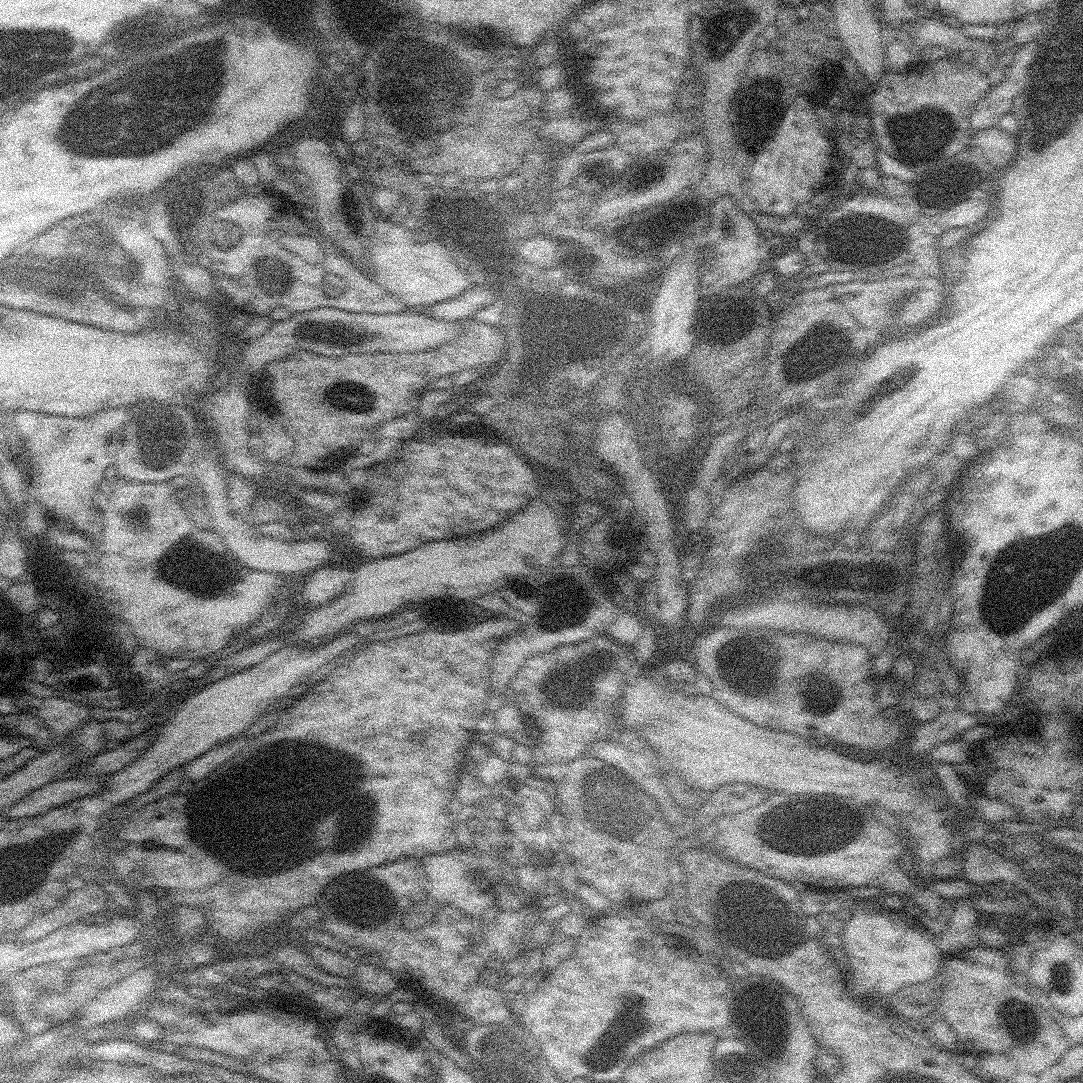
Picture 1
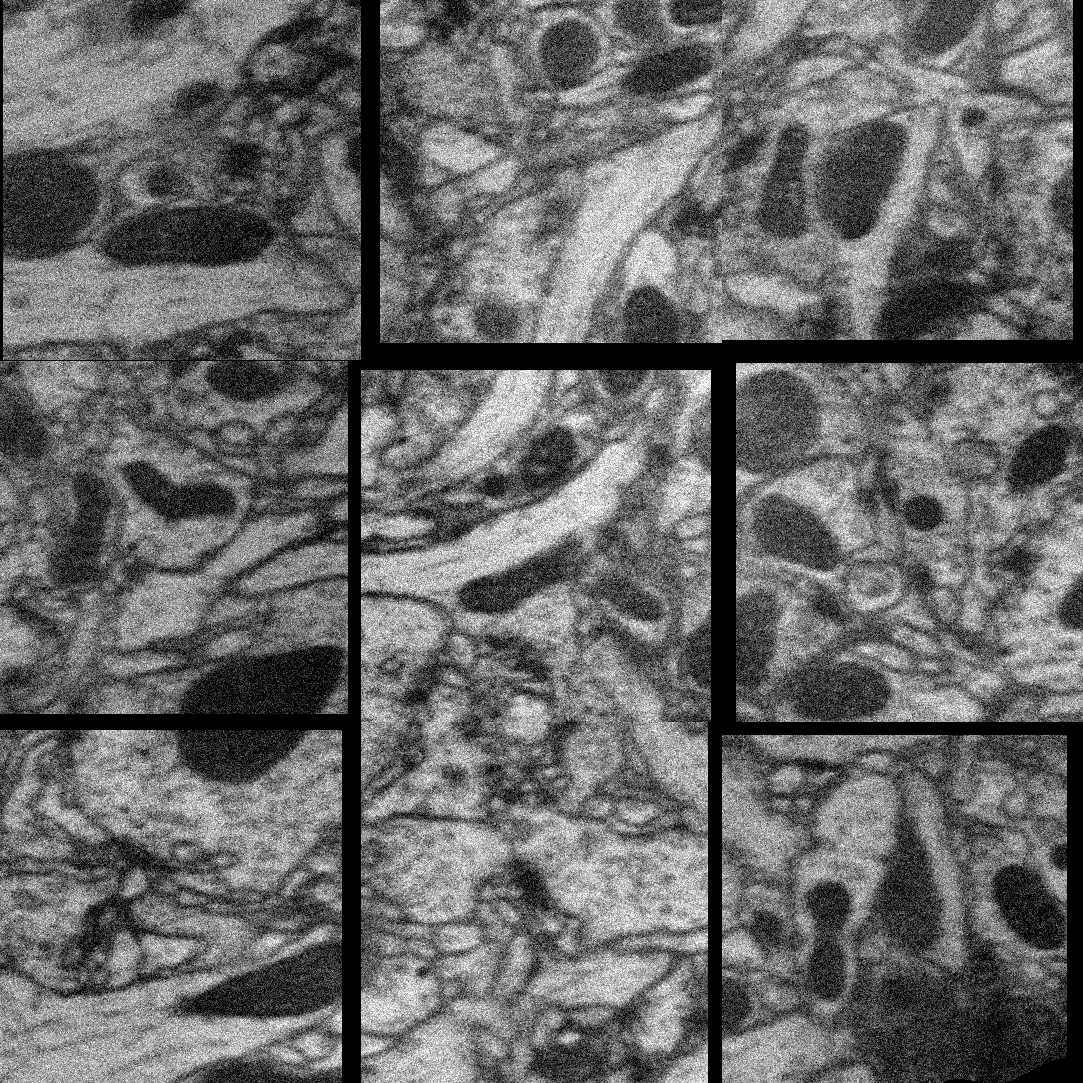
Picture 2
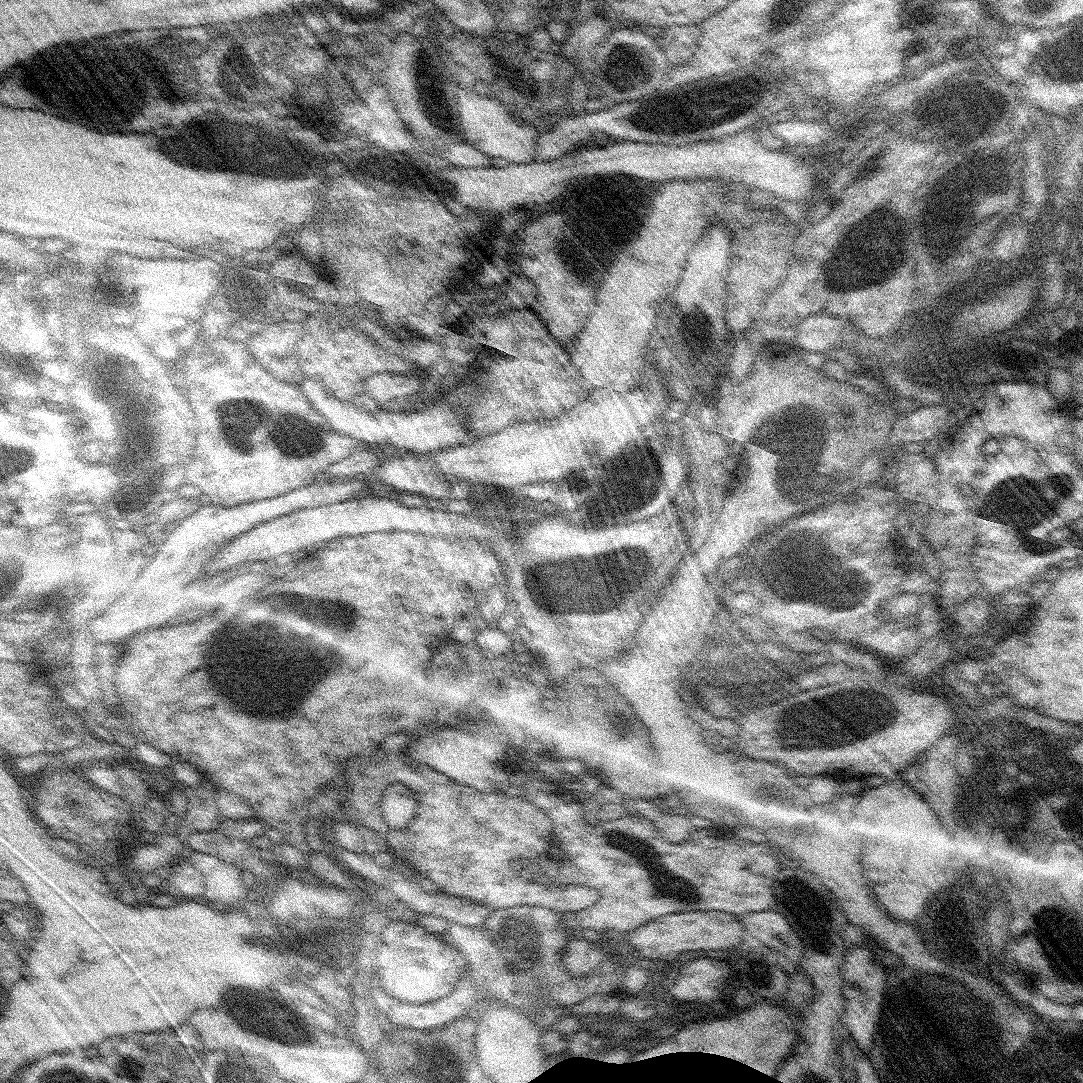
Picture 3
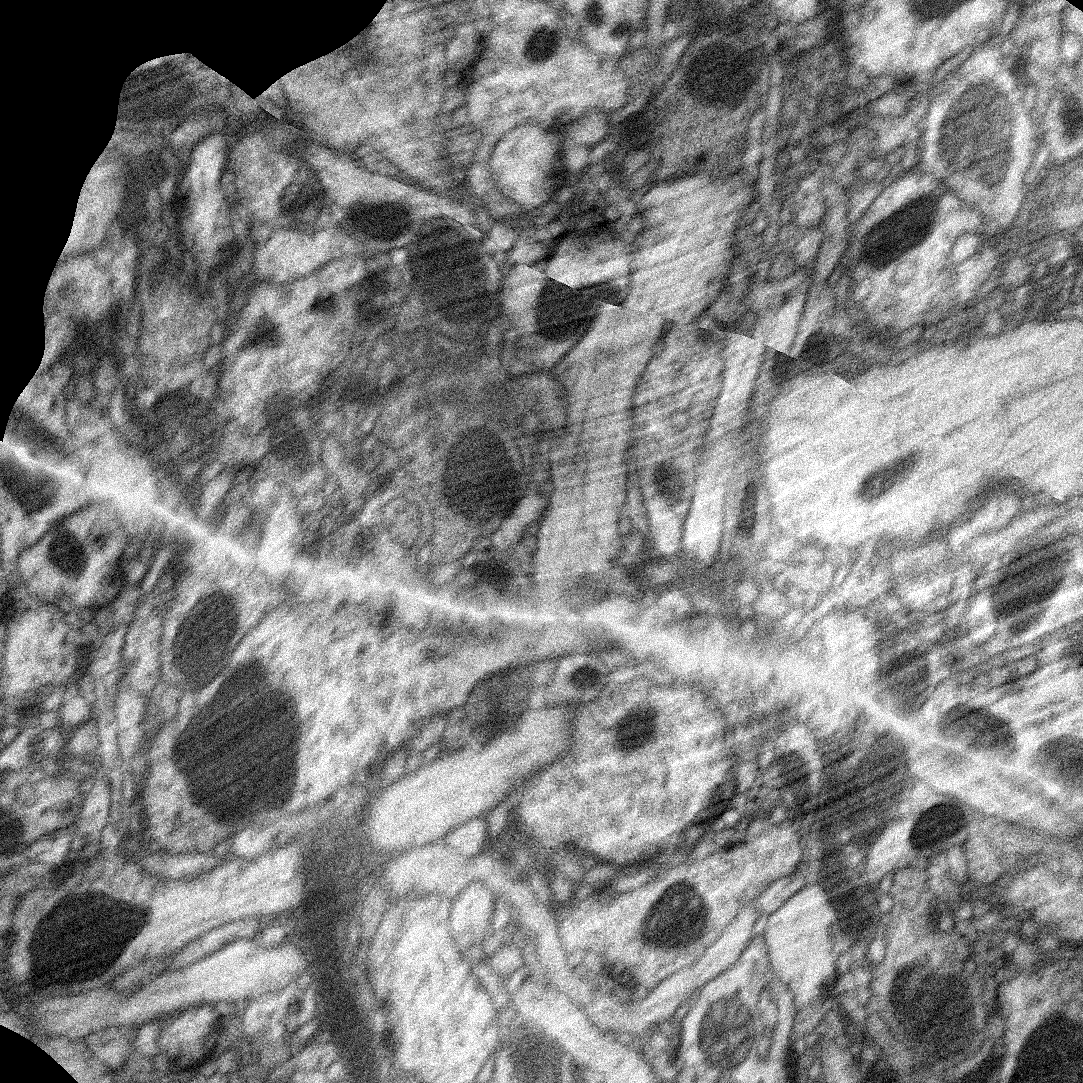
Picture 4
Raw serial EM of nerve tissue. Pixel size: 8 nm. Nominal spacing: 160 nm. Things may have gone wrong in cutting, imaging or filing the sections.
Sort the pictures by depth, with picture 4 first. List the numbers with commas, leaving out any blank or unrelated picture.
4, 1, 3, 2

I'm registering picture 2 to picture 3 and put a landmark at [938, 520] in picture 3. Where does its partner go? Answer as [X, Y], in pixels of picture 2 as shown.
[912, 483]

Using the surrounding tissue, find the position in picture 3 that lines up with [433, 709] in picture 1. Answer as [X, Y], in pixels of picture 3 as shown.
[428, 588]

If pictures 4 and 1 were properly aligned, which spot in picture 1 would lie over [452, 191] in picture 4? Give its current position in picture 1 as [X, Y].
[836, 987]

